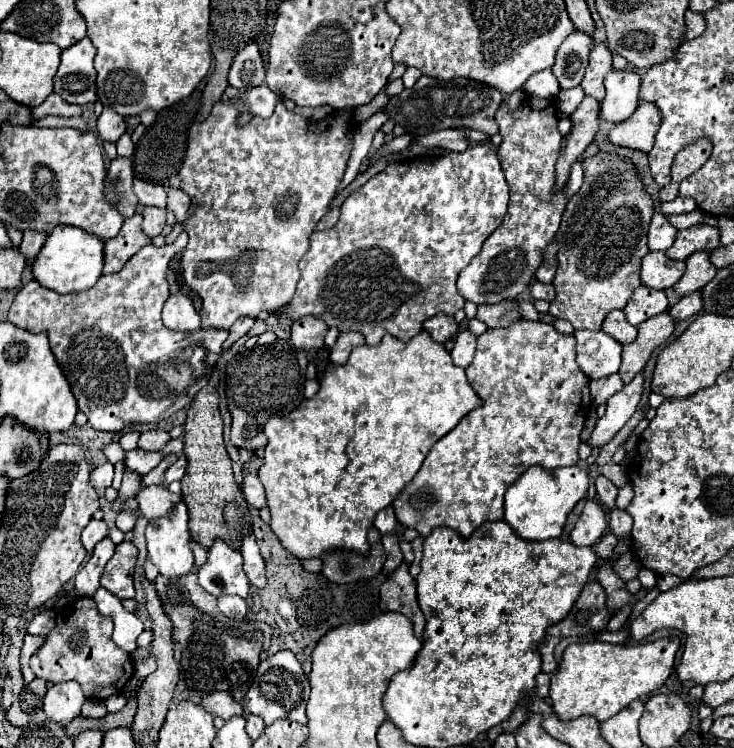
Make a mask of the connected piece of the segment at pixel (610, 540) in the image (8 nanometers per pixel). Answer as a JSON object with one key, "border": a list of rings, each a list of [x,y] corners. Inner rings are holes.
{"border":[[[608,532],[598,544],[596,544],[596,554],[598,554],[598,558],[602,560],[602,562],[608,562],[610,560],[610,556],[612,556],[612,552],[614,552],[614,546],[618,544],[618,540]]]}

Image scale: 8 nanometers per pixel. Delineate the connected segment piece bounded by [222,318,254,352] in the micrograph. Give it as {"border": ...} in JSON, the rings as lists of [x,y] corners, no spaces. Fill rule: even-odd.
{"border":[[[240,318],[240,320],[236,320],[234,322],[234,326],[230,328],[230,336],[228,336],[228,340],[224,342],[224,352],[236,342],[236,340],[240,340],[242,336],[246,336],[248,334],[248,330],[252,328],[252,324],[254,324],[254,320],[252,318]]]}

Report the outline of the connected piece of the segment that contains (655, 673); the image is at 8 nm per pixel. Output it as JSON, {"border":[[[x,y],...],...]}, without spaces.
{"border":[[[660,638],[634,646],[610,642],[570,644],[564,650],[558,672],[550,680],[552,710],[560,720],[572,720],[576,716],[588,714],[598,722],[604,722],[630,702],[658,690],[670,676],[678,650],[680,638]]]}

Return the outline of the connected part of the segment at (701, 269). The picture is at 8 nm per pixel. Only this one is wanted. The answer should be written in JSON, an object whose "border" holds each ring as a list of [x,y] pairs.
{"border":[[[706,250],[694,252],[686,260],[686,272],[678,280],[674,290],[682,296],[692,294],[696,290],[702,290],[716,276],[716,272],[718,272],[718,268],[714,268],[714,264],[710,264],[710,252],[706,252]]]}

